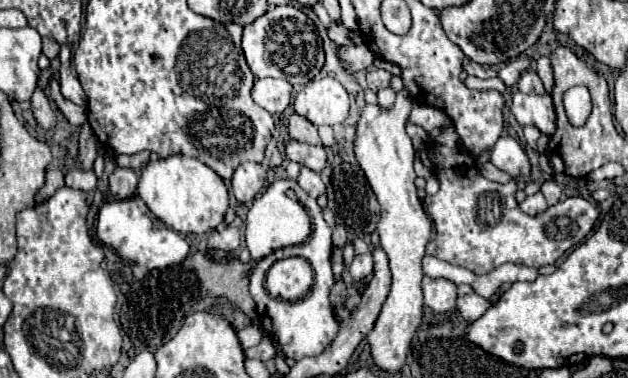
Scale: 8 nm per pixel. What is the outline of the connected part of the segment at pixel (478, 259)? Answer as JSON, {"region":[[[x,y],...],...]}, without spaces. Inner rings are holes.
{"region":[[[413,105],[409,121],[423,127],[429,135],[429,147],[435,153],[435,177],[439,191],[423,199],[425,211],[435,227],[435,239],[427,245],[427,255],[435,255],[451,265],[467,267],[477,275],[485,275],[503,263],[521,263],[533,269],[555,263],[571,247],[579,245],[595,227],[599,211],[583,197],[569,197],[549,207],[537,217],[529,217],[515,201],[517,183],[493,183],[485,179],[477,167],[463,165],[463,157],[471,157],[461,149],[459,135],[449,117],[441,109]],[[495,215],[501,219],[495,223]]]}

